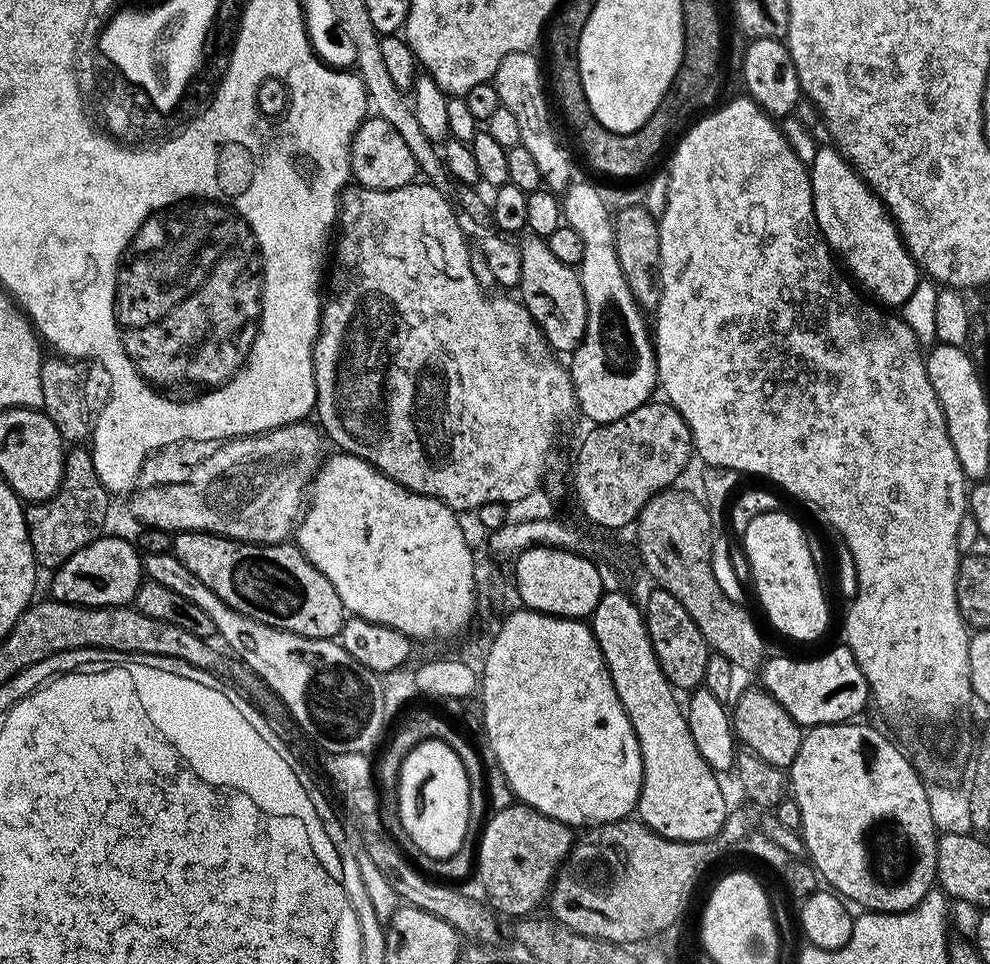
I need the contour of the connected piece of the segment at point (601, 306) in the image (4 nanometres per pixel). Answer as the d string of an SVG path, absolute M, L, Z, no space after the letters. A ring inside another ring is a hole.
M592 224L588 228L588 247L584 249L578 271L582 290L586 298L586 334L584 341L571 353L570 375L576 391L576 406L579 415L592 420L593 425L609 424L653 399L652 391L657 391L656 350L653 337L650 335L650 324L644 321L645 309L634 298L630 286L622 272L622 266L616 257L614 247L614 228L600 228Z

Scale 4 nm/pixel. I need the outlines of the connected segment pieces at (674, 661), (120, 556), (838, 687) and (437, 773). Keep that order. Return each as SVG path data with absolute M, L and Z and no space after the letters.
M659 586L653 589L653 592L642 600L642 611L650 642L654 646L654 654L673 688L684 694L691 693L693 688L701 687L706 678L706 662L710 655L708 643L706 638L702 638L702 630L694 626L694 618L686 614L682 602L678 602L674 594Z
M101 535L71 556L61 567L55 569L52 592L50 592L53 599L88 607L125 607L135 601L137 590L144 582L141 553L133 541L130 543L124 538L108 535Z
M847 646L832 648L813 660L795 660L792 656L772 656L759 669L759 683L794 718L801 729L816 728L820 724L852 722L870 704L868 683Z
M426 738L406 754L396 783L396 809L408 835L408 844L416 847L420 856L446 860L461 852L464 839L470 835L471 806L472 782L451 744Z

